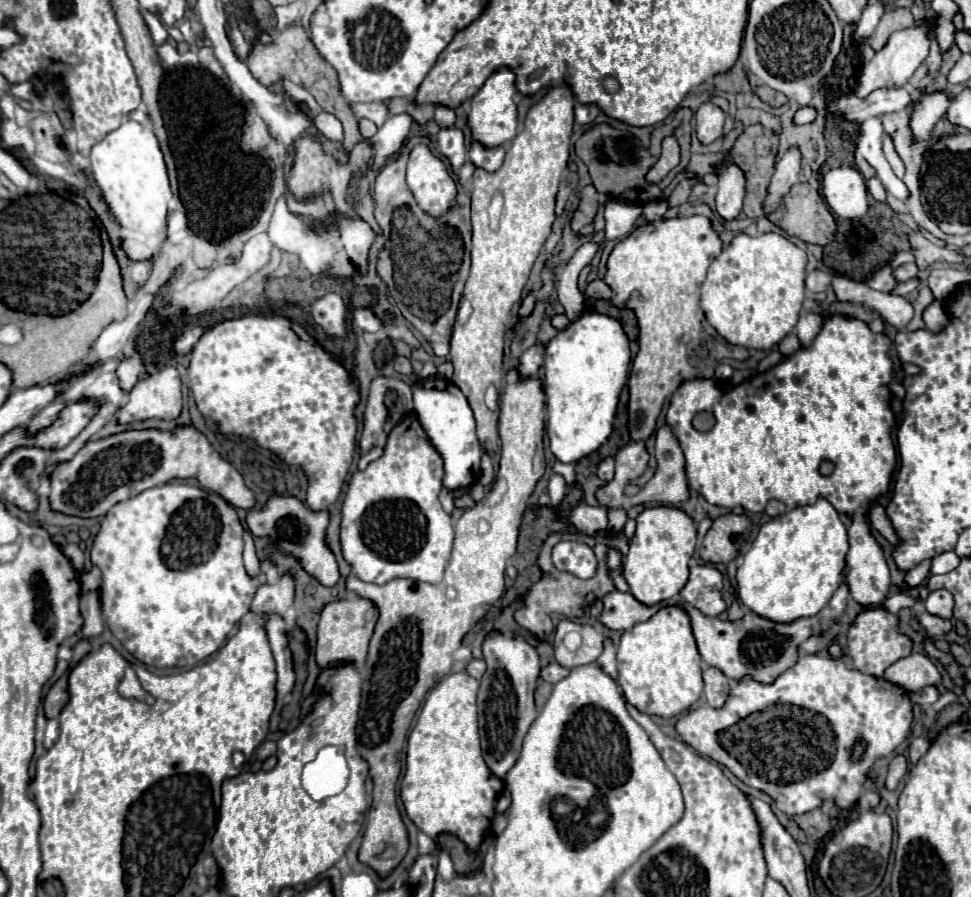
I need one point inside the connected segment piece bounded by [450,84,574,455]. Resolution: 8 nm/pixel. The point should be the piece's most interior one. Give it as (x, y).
(502, 260)

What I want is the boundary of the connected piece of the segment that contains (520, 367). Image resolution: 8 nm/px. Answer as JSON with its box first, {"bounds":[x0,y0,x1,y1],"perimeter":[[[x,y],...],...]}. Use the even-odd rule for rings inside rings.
{"bounds":[516,347,544,379],"perimeter":[[[530,347],[528,351],[522,353],[522,357],[516,361],[516,371],[522,379],[532,379],[538,375],[538,369],[542,365],[542,359],[544,359],[544,351],[542,347]]]}

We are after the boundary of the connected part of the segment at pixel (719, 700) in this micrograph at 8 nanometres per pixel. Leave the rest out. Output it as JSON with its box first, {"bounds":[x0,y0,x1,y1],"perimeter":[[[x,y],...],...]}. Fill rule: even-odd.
{"bounds":[704,667,730,707],"perimeter":[[[716,667],[704,669],[704,695],[710,707],[722,707],[728,697],[728,691],[730,691],[728,677],[720,669]]]}

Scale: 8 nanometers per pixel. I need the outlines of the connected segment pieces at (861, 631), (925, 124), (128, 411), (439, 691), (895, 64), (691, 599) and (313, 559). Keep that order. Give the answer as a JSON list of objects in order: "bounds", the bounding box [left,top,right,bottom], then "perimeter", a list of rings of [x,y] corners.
[{"bounds":[846,605,912,677],"perimeter":[[[882,605],[860,611],[846,635],[846,653],[854,661],[854,667],[866,675],[882,677],[892,663],[908,657],[910,651],[912,651],[912,639],[898,631],[898,615],[886,611]]]},{"bounds":[910,91,950,141],"perimeter":[[[934,91],[934,93],[922,93],[918,99],[912,101],[912,113],[910,113],[910,133],[914,141],[932,139],[932,131],[936,123],[946,115],[946,109],[950,105],[948,91]]]},{"bounds":[118,367,182,425],"perimeter":[[[162,367],[150,379],[140,381],[128,395],[128,403],[118,409],[120,425],[136,419],[162,419],[172,421],[182,413],[180,375],[176,367]]]},{"bounds":[400,671,502,851],"perimeter":[[[464,671],[444,677],[430,689],[418,723],[408,737],[406,775],[400,787],[406,813],[420,831],[432,839],[442,831],[454,833],[470,851],[478,849],[484,833],[490,829],[494,803],[502,791],[502,781],[488,771],[482,759],[476,691],[478,681]]]},{"bounds":[854,11,938,97],"perimeter":[[[934,11],[928,13],[928,17],[924,21],[920,21],[918,25],[912,25],[908,29],[902,31],[894,31],[888,37],[888,43],[874,55],[874,59],[862,69],[858,85],[854,95],[856,97],[868,97],[874,89],[886,89],[886,87],[906,87],[908,79],[914,75],[914,71],[918,69],[918,65],[928,57],[928,47],[930,47],[930,35],[934,35],[934,27],[938,23],[938,17]]]},{"bounds":[680,565,726,615],"perimeter":[[[692,565],[688,583],[680,591],[680,597],[704,615],[720,615],[726,609],[722,599],[722,573],[712,565]]]},{"bounds":[246,495,340,587],"perimeter":[[[272,495],[262,509],[250,509],[246,515],[246,527],[254,537],[266,537],[284,555],[294,557],[302,569],[324,587],[334,587],[340,579],[338,561],[326,543],[326,529],[330,523],[328,511],[312,511],[296,497]]]}]

